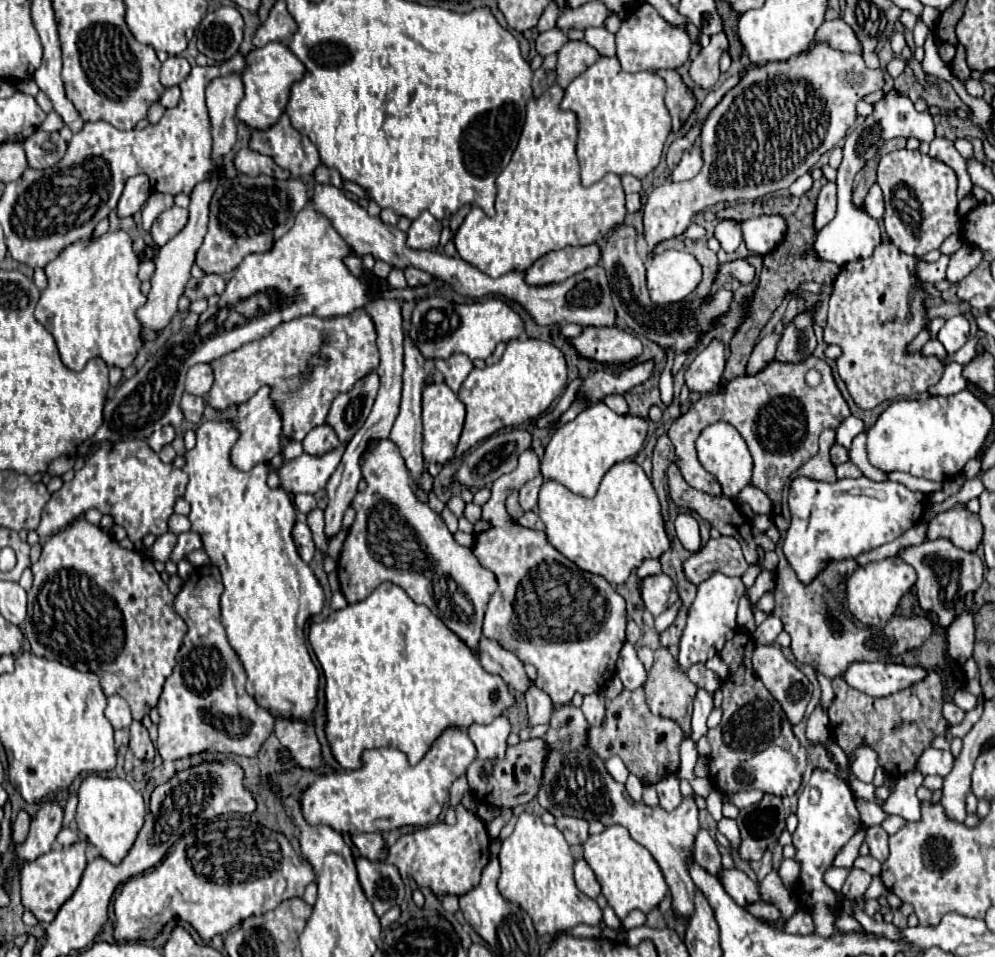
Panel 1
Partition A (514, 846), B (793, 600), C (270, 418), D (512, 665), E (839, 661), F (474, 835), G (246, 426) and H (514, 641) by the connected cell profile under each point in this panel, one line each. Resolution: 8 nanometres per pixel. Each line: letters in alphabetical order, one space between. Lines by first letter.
A
B E
C G
D
F
H

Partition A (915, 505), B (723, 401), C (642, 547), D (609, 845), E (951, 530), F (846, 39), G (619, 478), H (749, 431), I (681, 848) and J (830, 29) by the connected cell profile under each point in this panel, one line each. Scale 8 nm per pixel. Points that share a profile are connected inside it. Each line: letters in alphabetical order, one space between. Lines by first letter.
A
B H
C G
D
E
F J
I

